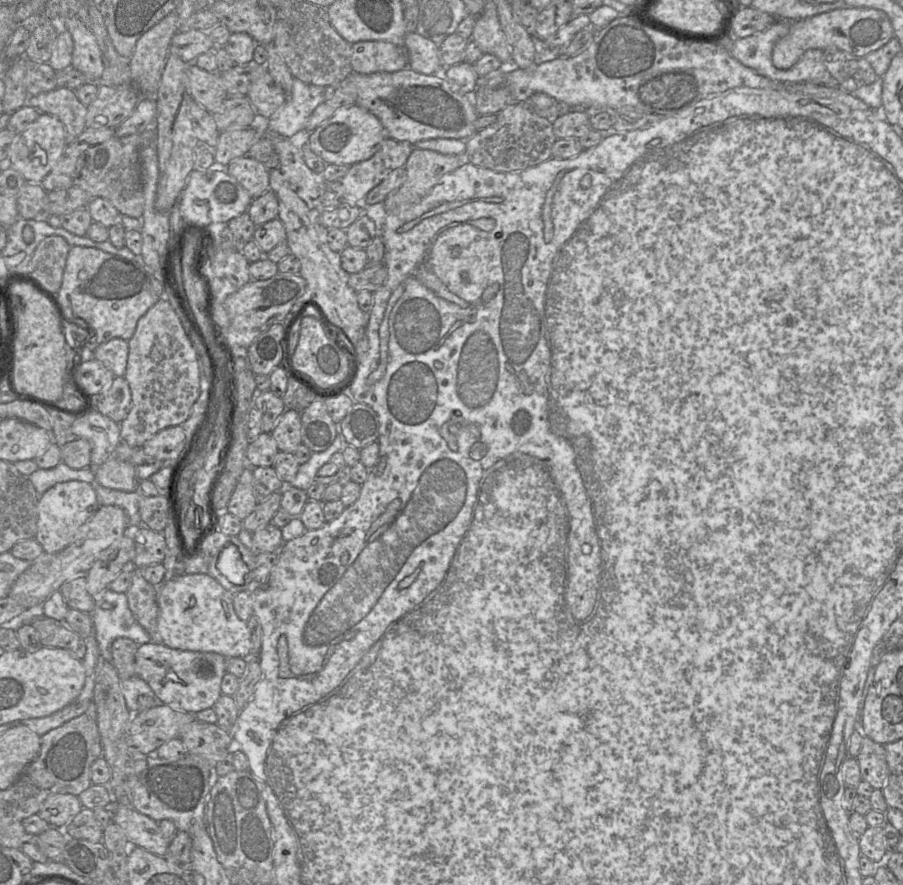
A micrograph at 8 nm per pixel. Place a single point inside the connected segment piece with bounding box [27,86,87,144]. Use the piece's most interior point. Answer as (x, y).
(62, 103)

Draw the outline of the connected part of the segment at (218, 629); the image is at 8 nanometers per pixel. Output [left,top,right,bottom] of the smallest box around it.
[158,574,252,658]

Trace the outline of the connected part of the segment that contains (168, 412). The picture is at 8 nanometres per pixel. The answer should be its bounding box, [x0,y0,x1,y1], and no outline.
[119,297,199,448]

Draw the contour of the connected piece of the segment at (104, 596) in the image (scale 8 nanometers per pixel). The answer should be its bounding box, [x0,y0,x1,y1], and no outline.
[90,588,151,663]

